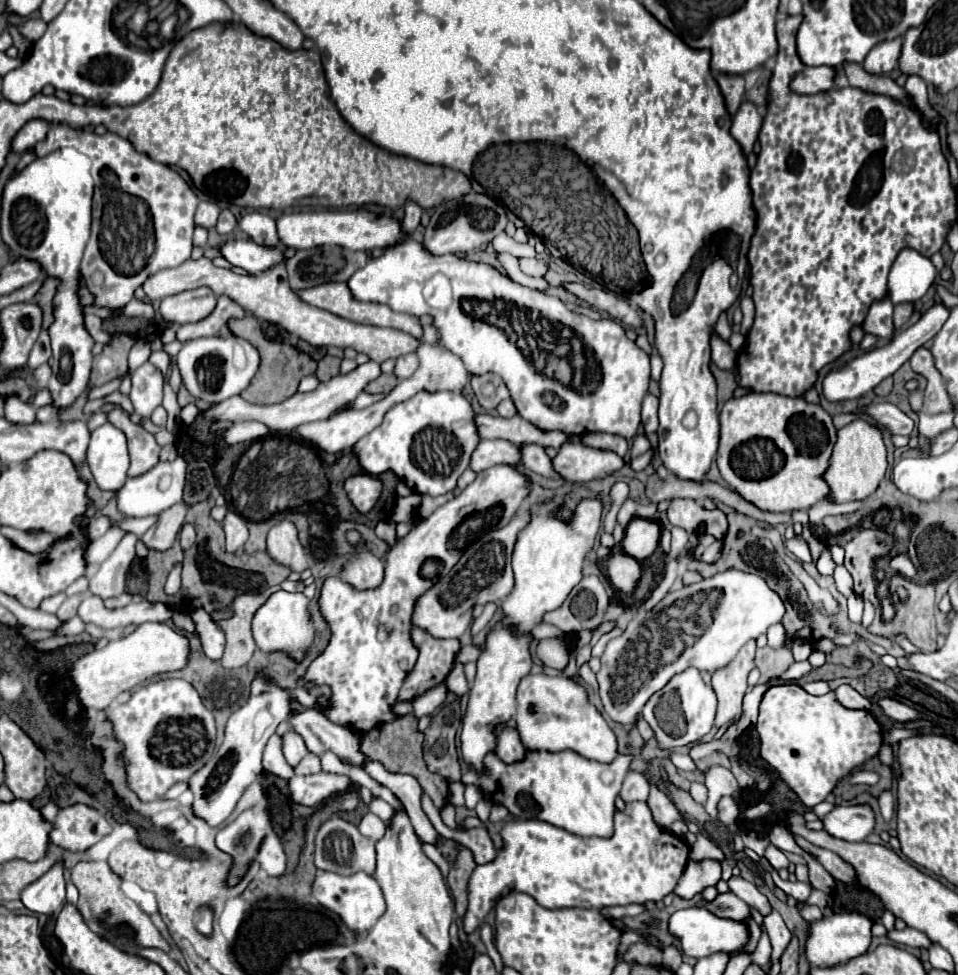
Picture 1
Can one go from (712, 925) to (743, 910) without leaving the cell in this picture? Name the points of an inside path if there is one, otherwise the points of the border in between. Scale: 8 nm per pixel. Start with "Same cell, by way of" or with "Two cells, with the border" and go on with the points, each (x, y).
Two cells, with the border (702, 906), (705, 909), (711, 911), (711, 913), (717, 914), (719, 917), (726, 917), (736, 919), (737, 921), (747, 922)

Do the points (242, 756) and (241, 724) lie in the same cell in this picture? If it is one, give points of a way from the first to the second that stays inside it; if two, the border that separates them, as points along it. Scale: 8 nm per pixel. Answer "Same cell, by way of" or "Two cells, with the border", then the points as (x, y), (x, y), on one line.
Same cell, by way of (245, 740)

